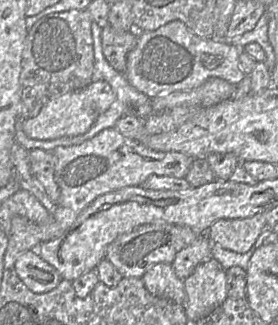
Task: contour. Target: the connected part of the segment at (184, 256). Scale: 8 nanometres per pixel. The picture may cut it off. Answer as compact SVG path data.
M204 233L191 245L180 250L171 264L175 274L182 281L189 277L199 264L212 257L211 245L207 233Z

